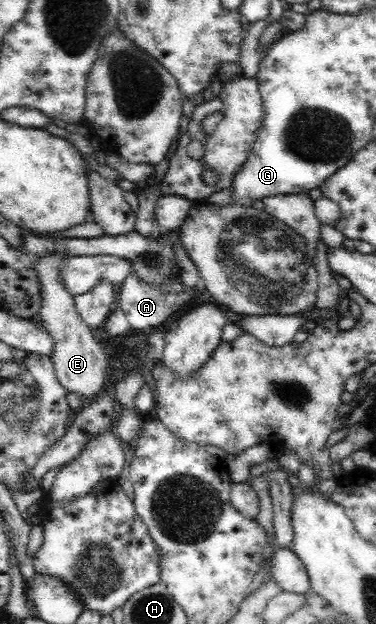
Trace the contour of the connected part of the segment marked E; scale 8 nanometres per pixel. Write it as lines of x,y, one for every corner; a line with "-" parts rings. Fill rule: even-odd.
46,253
44,257
33,258
32,262
34,262
34,268
36,268
38,278
42,282
42,292
44,292
44,295
42,295
44,296
44,304
38,315
40,315
42,327
48,331
50,336
52,336
52,340
54,340
54,353
52,353
51,361
53,362
59,384
67,394
74,393
74,395
78,395
80,401
85,405
92,402
103,389
104,381
106,381
108,360
106,360
103,349
94,340
90,327
84,325
83,320
76,314
73,296
61,286
59,279
57,279
57,267
61,259
66,256
70,255
65,255
65,253

